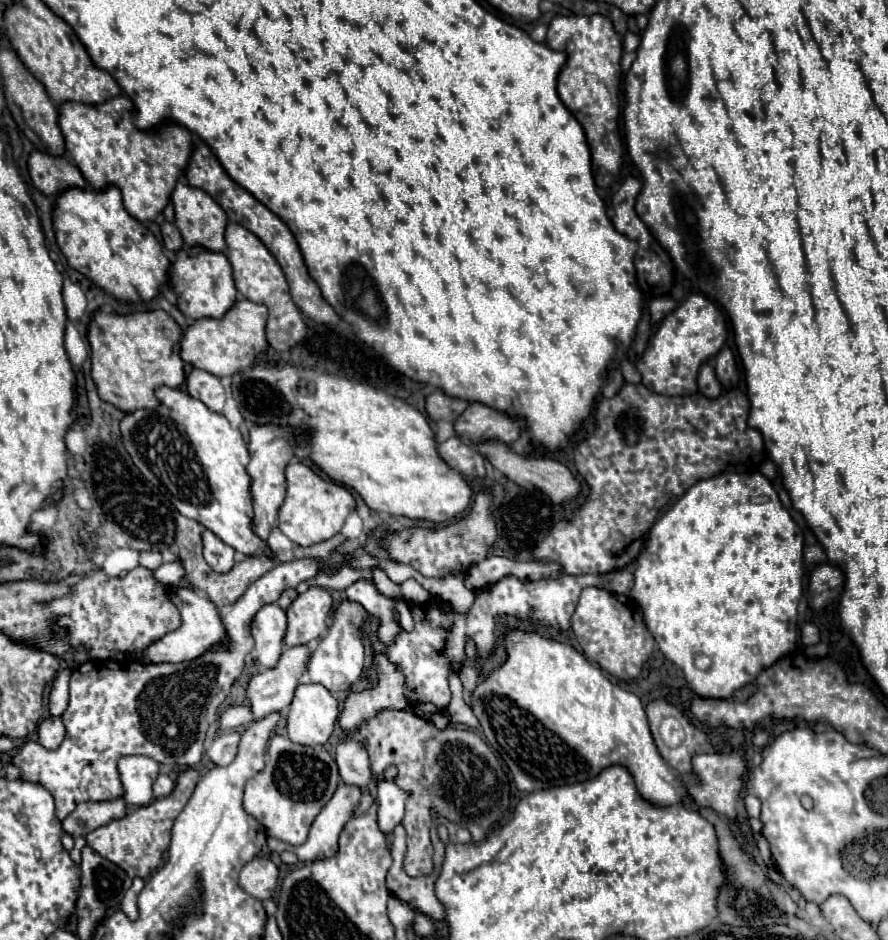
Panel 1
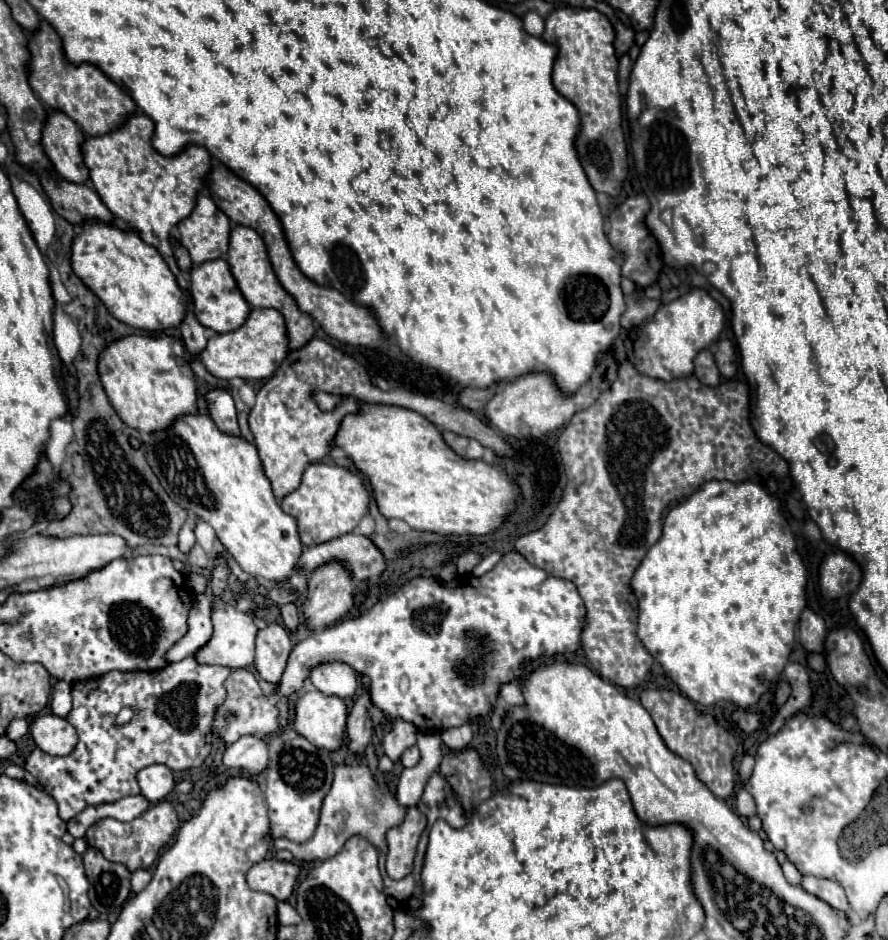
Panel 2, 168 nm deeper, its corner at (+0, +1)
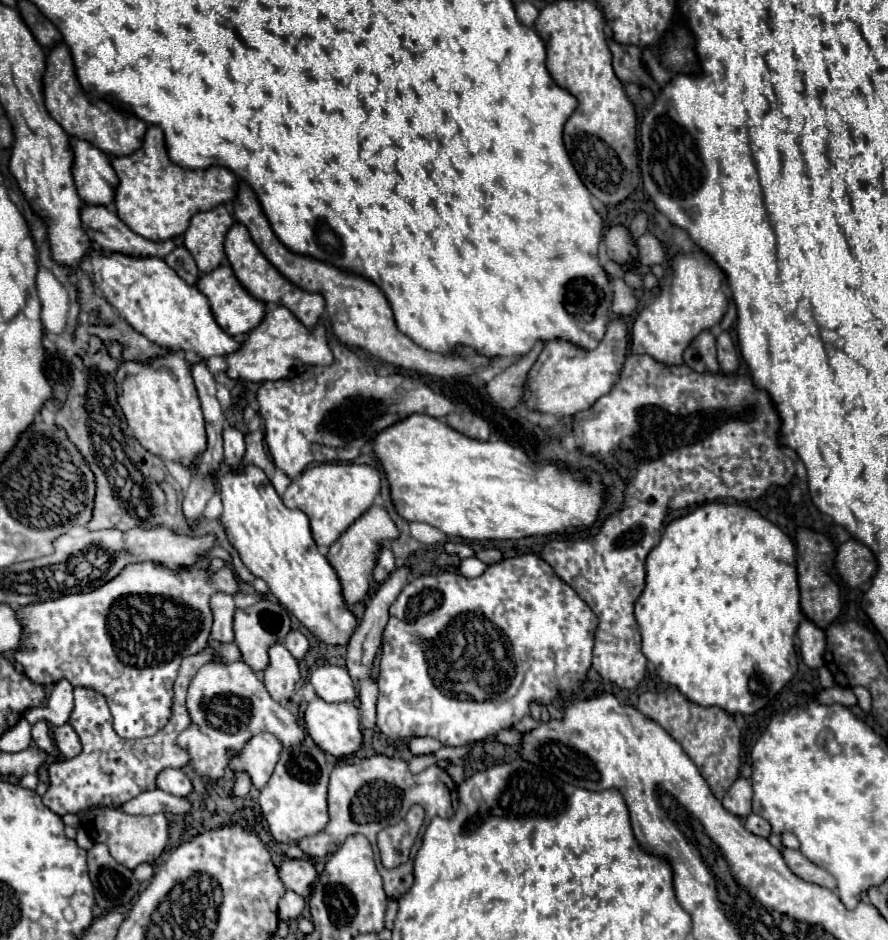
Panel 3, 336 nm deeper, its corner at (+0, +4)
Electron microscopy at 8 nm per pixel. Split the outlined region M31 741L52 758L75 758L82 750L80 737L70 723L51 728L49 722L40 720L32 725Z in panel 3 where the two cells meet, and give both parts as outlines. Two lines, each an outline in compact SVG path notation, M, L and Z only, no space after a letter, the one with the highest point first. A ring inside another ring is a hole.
M40 720L32 725L31 741L32 744L43 749L48 756L52 758L60 758L58 749L53 744L53 737L51 736L52 728L49 722Z
M70 723L52 727L53 744L60 753L60 758L75 758L82 750L80 737Z

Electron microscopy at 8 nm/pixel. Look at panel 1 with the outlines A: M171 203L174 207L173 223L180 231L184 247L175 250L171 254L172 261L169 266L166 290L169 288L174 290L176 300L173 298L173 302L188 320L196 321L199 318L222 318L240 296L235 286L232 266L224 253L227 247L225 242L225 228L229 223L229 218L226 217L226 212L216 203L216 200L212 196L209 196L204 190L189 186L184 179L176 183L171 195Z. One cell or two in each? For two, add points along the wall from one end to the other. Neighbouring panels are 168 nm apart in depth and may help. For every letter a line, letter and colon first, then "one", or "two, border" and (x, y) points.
A: two, border (184, 246), (202, 245), (208, 249), (223, 252)

